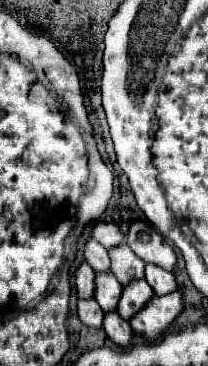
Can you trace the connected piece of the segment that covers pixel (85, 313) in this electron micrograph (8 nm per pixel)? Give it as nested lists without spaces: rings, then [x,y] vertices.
[[[90,298],[90,300],[78,300],[78,316],[86,326],[100,328],[104,312],[98,306],[98,302],[94,302],[94,298]]]

